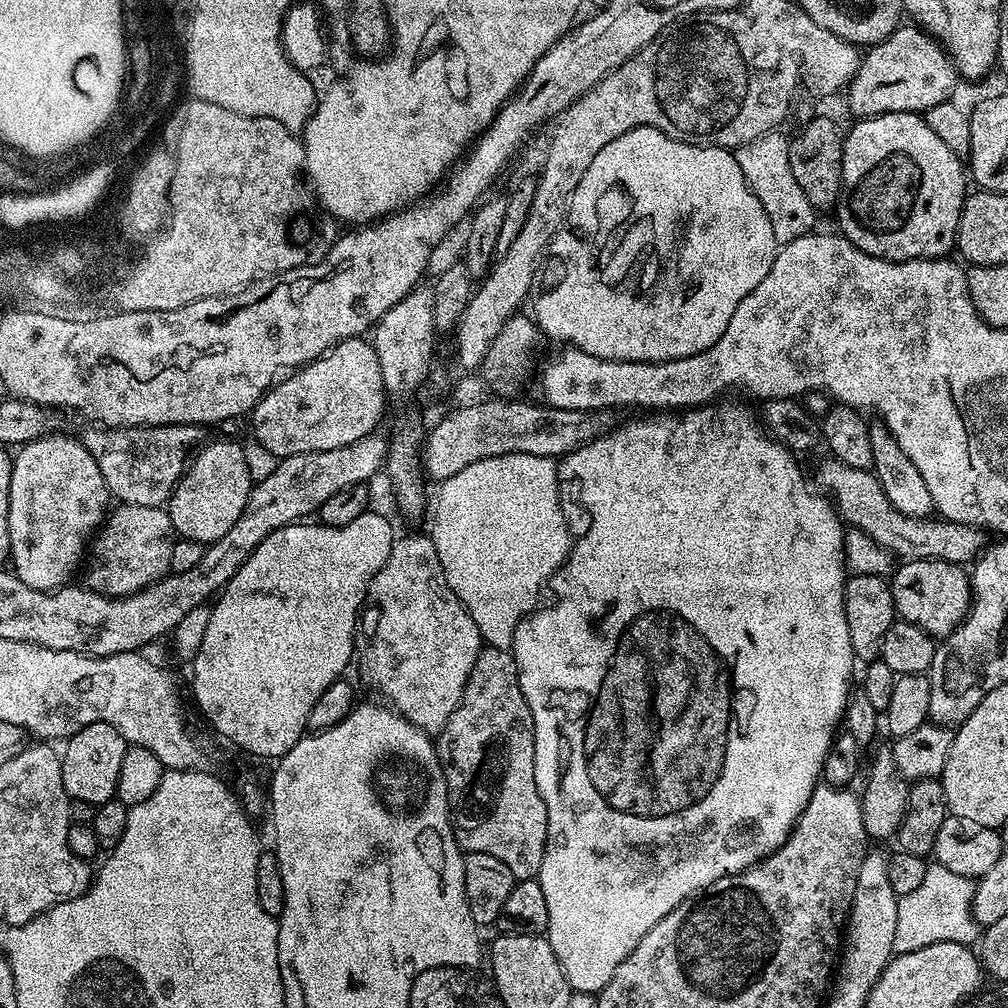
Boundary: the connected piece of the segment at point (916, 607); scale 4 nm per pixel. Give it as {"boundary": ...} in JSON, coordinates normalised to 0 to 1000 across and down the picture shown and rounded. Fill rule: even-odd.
{"boundary":[[[902,556],[884,568],[883,578],[890,612],[919,625],[919,629],[926,633],[944,628],[960,610],[964,599],[964,577],[961,568],[951,560],[934,556]]]}

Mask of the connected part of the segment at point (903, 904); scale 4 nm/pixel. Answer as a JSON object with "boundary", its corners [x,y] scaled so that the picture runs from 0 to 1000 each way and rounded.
{"boundary":[[[922,856],[919,871],[911,883],[891,892],[891,919],[887,923],[886,945],[915,942],[927,935],[950,935],[963,938],[970,929],[970,918],[964,909],[964,892],[968,886],[965,870],[946,867],[938,859]]]}

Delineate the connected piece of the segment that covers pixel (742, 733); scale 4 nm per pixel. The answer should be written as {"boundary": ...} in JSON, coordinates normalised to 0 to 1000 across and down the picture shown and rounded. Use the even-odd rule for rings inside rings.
{"boundary":[[[707,399],[707,400],[704,400],[704,401],[700,401],[700,402],[697,402],[697,403],[691,403],[691,404],[689,404],[689,405],[685,405],[685,406],[682,406],[682,407],[679,407],[679,408],[676,408],[676,409],[675,409],[675,410],[674,410],[674,411],[639,411],[639,412],[636,412],[636,413],[639,413],[639,414],[637,414],[637,415],[636,415],[636,417],[627,417],[627,418],[625,418],[625,419],[624,419],[624,421],[619,421],[619,422],[617,422],[617,423],[616,423],[616,425],[614,425],[614,423],[611,423],[611,424],[608,424],[608,425],[607,425],[607,426],[606,426],[606,427],[604,427],[604,428],[602,428],[602,429],[600,429],[600,430],[599,430],[599,432],[597,432],[597,433],[595,433],[595,434],[593,434],[593,436],[591,436],[591,437],[587,437],[587,438],[585,438],[585,438],[584,438],[584,440],[578,440],[578,441],[577,441],[577,442],[576,442],[576,443],[575,443],[575,444],[570,444],[570,445],[569,445],[569,446],[568,446],[568,448],[565,448],[565,449],[563,449],[563,451],[563,451],[563,452],[561,452],[561,453],[559,453],[559,455],[557,455],[557,456],[556,456],[556,457],[555,457],[555,460],[554,460],[554,467],[555,467],[555,470],[556,470],[556,474],[557,474],[557,477],[560,477],[560,478],[563,478],[563,476],[568,476],[568,478],[569,478],[569,479],[571,479],[571,484],[572,484],[572,486],[573,486],[573,487],[575,487],[575,496],[576,496],[576,498],[577,498],[577,499],[579,499],[579,500],[580,500],[580,502],[581,502],[581,503],[583,503],[583,508],[584,508],[584,510],[585,510],[585,511],[587,511],[587,517],[585,517],[585,518],[584,518],[584,520],[583,520],[583,525],[581,525],[581,526],[580,526],[580,528],[579,528],[579,533],[577,533],[577,534],[576,534],[576,536],[574,536],[574,535],[572,535],[572,536],[571,536],[571,537],[570,537],[570,539],[568,539],[568,541],[567,541],[567,543],[566,543],[566,545],[565,545],[565,547],[564,547],[564,549],[563,549],[563,555],[563,555],[563,556],[561,556],[561,558],[560,558],[560,561],[559,561],[559,562],[558,562],[558,563],[556,563],[556,564],[554,564],[554,566],[553,566],[553,567],[552,567],[552,570],[551,570],[551,571],[549,571],[549,572],[548,572],[548,574],[547,574],[547,576],[546,576],[546,587],[547,587],[547,583],[548,583],[548,587],[549,587],[549,589],[550,589],[550,590],[552,590],[552,596],[550,596],[550,597],[549,597],[549,599],[544,599],[544,600],[542,600],[542,599],[543,599],[543,598],[541,598],[541,599],[540,599],[540,600],[539,600],[539,601],[536,601],[536,602],[533,602],[533,604],[532,604],[532,606],[531,606],[531,607],[527,607],[527,609],[525,609],[525,611],[523,611],[523,612],[522,612],[522,613],[521,613],[521,615],[519,615],[519,616],[518,616],[518,617],[514,617],[514,621],[513,621],[513,622],[512,622],[512,624],[511,624],[511,625],[510,625],[510,633],[509,633],[509,634],[508,634],[508,641],[507,641],[507,644],[506,644],[506,646],[507,646],[507,649],[508,649],[508,652],[509,652],[509,653],[510,653],[510,654],[512,654],[512,664],[513,664],[513,665],[514,665],[514,677],[515,677],[515,678],[516,678],[516,684],[517,684],[517,685],[518,685],[518,688],[519,688],[519,689],[520,689],[520,691],[521,691],[521,692],[522,692],[522,696],[523,696],[523,697],[524,697],[524,699],[525,699],[525,700],[526,700],[526,708],[527,708],[527,709],[528,709],[528,723],[529,723],[529,724],[530,724],[530,776],[534,776],[534,788],[538,788],[538,796],[542,796],[542,808],[543,808],[543,809],[544,809],[544,818],[543,818],[543,819],[542,819],[542,843],[541,843],[541,844],[540,844],[540,850],[539,850],[539,851],[538,851],[538,863],[537,863],[537,864],[536,864],[536,867],[535,867],[535,870],[534,870],[534,872],[535,872],[535,875],[536,875],[536,878],[537,878],[537,879],[538,879],[538,887],[542,887],[542,903],[543,903],[543,904],[544,904],[544,924],[543,924],[543,926],[542,926],[542,928],[543,928],[543,931],[544,931],[544,934],[545,934],[545,935],[546,935],[546,938],[547,938],[547,939],[548,939],[548,941],[549,941],[549,942],[550,942],[550,946],[551,946],[551,947],[552,947],[552,949],[553,949],[553,950],[554,950],[554,954],[555,954],[555,955],[556,955],[556,957],[557,957],[557,958],[558,958],[558,962],[559,962],[559,963],[560,963],[560,965],[561,965],[561,966],[562,966],[562,974],[565,974],[565,978],[566,978],[566,979],[567,979],[567,983],[568,983],[568,984],[585,984],[585,985],[588,985],[588,986],[593,986],[593,985],[595,985],[595,983],[596,983],[596,982],[597,982],[597,981],[599,981],[599,980],[600,980],[600,979],[601,979],[601,978],[602,978],[602,977],[603,977],[603,975],[604,975],[604,974],[605,974],[605,970],[609,970],[609,962],[613,962],[613,958],[617,958],[617,954],[618,954],[618,953],[619,953],[619,952],[620,952],[620,951],[621,951],[621,950],[622,950],[622,948],[623,948],[623,947],[625,947],[625,946],[626,946],[626,945],[627,945],[627,943],[628,943],[628,942],[629,942],[629,941],[630,941],[630,940],[631,940],[631,939],[632,939],[632,938],[633,938],[633,935],[637,935],[637,931],[638,931],[638,930],[639,930],[639,929],[640,929],[640,928],[641,928],[641,927],[645,927],[645,923],[649,923],[649,919],[653,919],[653,915],[657,915],[657,911],[661,911],[661,907],[665,907],[665,903],[669,903],[669,902],[670,902],[670,901],[672,901],[672,900],[673,900],[673,899],[674,899],[674,898],[675,898],[675,897],[676,897],[676,896],[677,896],[677,895],[678,895],[678,893],[684,893],[684,891],[686,891],[686,890],[687,890],[687,889],[688,889],[688,888],[691,888],[691,887],[693,887],[693,886],[695,886],[695,885],[697,885],[697,884],[698,884],[698,882],[699,882],[699,881],[702,881],[702,880],[703,880],[703,879],[704,879],[704,878],[706,878],[706,877],[707,877],[707,876],[708,876],[708,875],[712,875],[712,871],[720,871],[720,870],[721,870],[721,869],[727,869],[727,868],[728,868],[728,867],[732,867],[732,866],[733,866],[733,865],[738,865],[738,864],[740,864],[740,863],[741,863],[741,861],[744,861],[744,860],[746,860],[746,858],[747,858],[747,857],[749,857],[749,856],[751,856],[751,855],[753,855],[753,854],[755,854],[755,853],[757,853],[757,852],[758,852],[758,850],[759,850],[759,849],[763,849],[763,847],[765,847],[765,845],[768,845],[768,844],[770,844],[770,842],[772,842],[772,841],[775,841],[775,840],[776,840],[776,839],[777,839],[777,838],[778,838],[778,837],[779,837],[779,836],[780,836],[780,835],[781,835],[781,834],[782,834],[782,828],[784,828],[784,827],[785,827],[785,826],[786,826],[786,819],[787,819],[787,817],[789,817],[789,815],[790,815],[790,813],[792,813],[792,811],[793,811],[793,810],[794,810],[794,809],[795,809],[795,808],[796,808],[796,804],[797,804],[797,803],[798,803],[798,801],[799,801],[799,800],[800,800],[800,799],[802,799],[802,797],[803,797],[803,796],[804,796],[804,792],[805,792],[805,791],[806,791],[806,785],[807,785],[807,784],[809,784],[809,783],[810,783],[810,781],[812,781],[812,775],[813,775],[813,774],[813,774],[813,773],[814,773],[814,770],[815,770],[815,767],[816,767],[816,764],[817,764],[817,753],[819,753],[819,751],[820,751],[820,750],[821,750],[821,748],[822,748],[822,746],[824,746],[824,745],[825,745],[825,736],[826,736],[826,733],[827,733],[827,731],[828,731],[828,730],[829,730],[829,729],[830,729],[830,726],[831,726],[831,719],[832,719],[832,718],[833,718],[833,717],[834,717],[834,715],[836,715],[836,713],[837,713],[837,701],[838,701],[838,700],[839,700],[839,699],[841,699],[841,688],[842,688],[842,686],[843,686],[843,680],[844,680],[844,679],[845,679],[845,678],[846,678],[846,676],[845,676],[845,677],[844,677],[844,675],[845,675],[845,659],[846,659],[846,660],[847,660],[847,652],[846,652],[846,650],[845,650],[845,642],[844,642],[844,641],[843,641],[843,625],[839,625],[839,605],[838,605],[838,604],[837,604],[837,576],[838,576],[838,574],[839,574],[839,564],[838,564],[838,563],[837,563],[837,529],[838,529],[838,527],[839,527],[839,524],[838,524],[838,521],[837,521],[837,520],[836,520],[836,519],[835,519],[835,517],[834,517],[834,515],[833,515],[833,513],[832,513],[832,511],[831,511],[831,509],[830,509],[830,507],[829,507],[829,505],[828,505],[828,503],[827,503],[827,501],[826,501],[826,499],[825,499],[825,497],[824,497],[824,495],[822,495],[822,493],[821,493],[821,492],[820,492],[820,491],[817,491],[817,490],[814,490],[814,489],[813,489],[813,488],[813,488],[813,487],[810,487],[810,488],[811,488],[811,489],[810,489],[810,488],[806,488],[806,484],[807,484],[807,481],[806,481],[806,480],[805,480],[805,479],[803,479],[803,480],[804,480],[804,481],[802,481],[802,480],[801,480],[801,478],[800,478],[800,477],[798,477],[798,468],[797,468],[797,466],[796,466],[796,465],[794,465],[794,460],[793,460],[793,458],[792,458],[792,457],[790,457],[790,456],[793,456],[793,455],[791,455],[791,453],[790,453],[790,452],[789,452],[789,451],[788,451],[788,450],[787,450],[787,449],[786,449],[786,448],[785,448],[785,446],[784,446],[784,445],[782,445],[782,444],[780,444],[780,443],[778,443],[778,441],[776,441],[776,440],[774,440],[774,439],[773,439],[773,438],[771,438],[771,437],[767,437],[767,436],[766,436],[766,434],[765,434],[765,433],[763,433],[763,432],[762,432],[762,430],[761,430],[761,429],[759,429],[759,428],[758,428],[758,426],[757,426],[757,424],[756,424],[756,421],[755,421],[755,418],[754,418],[754,417],[753,417],[753,416],[751,416],[751,414],[750,414],[750,413],[749,413],[749,412],[748,412],[748,409],[745,409],[745,407],[744,407],[744,406],[742,406],[742,405],[741,405],[741,403],[740,403],[740,402],[738,402],[738,401],[714,401],[714,400],[718,400],[718,399]]]}

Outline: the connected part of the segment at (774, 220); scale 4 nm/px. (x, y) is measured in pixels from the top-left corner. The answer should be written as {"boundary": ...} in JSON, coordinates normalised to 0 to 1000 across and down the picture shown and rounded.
{"boundary":[[[774,129],[761,131],[748,137],[748,141],[740,141],[728,151],[732,165],[736,168],[736,177],[740,177],[752,200],[756,200],[756,208],[760,208],[760,216],[764,216],[764,225],[768,227],[768,236],[774,244],[788,240],[788,236],[803,233],[809,227],[806,225],[812,214],[811,207],[804,204],[800,192],[796,192],[796,185],[792,185],[784,169],[783,136],[776,132]]]}

